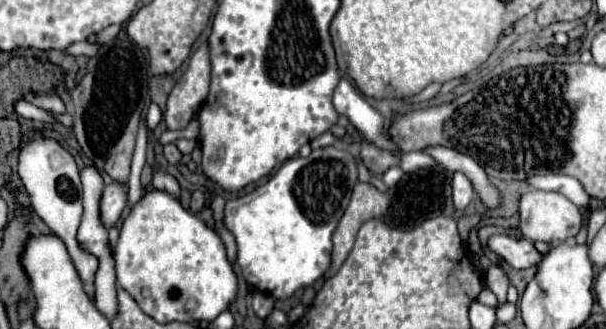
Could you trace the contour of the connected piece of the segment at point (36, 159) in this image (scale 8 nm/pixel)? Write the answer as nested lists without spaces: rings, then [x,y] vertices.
[[[30,129],[28,141],[18,155],[18,175],[30,197],[32,209],[66,243],[80,279],[84,281],[86,293],[94,297],[94,273],[98,267],[98,259],[80,249],[76,241],[76,231],[82,219],[82,183],[74,157],[54,137],[46,137],[40,129]]]

